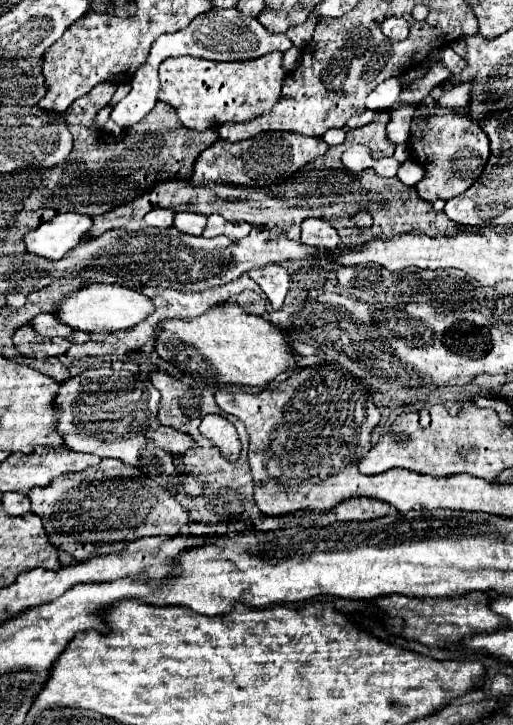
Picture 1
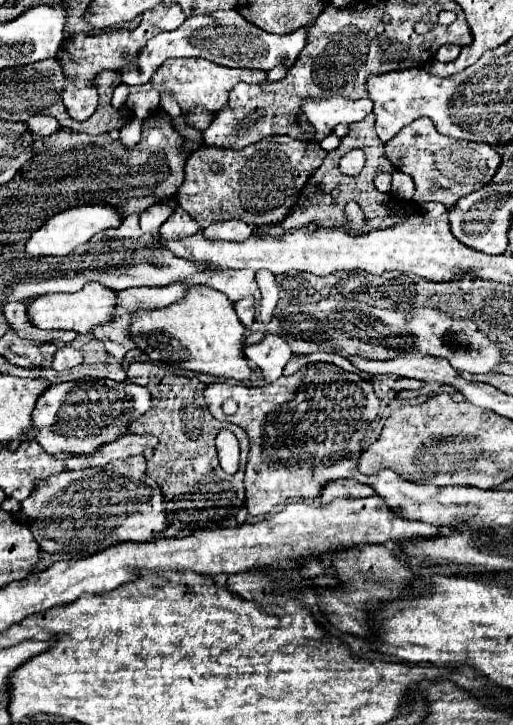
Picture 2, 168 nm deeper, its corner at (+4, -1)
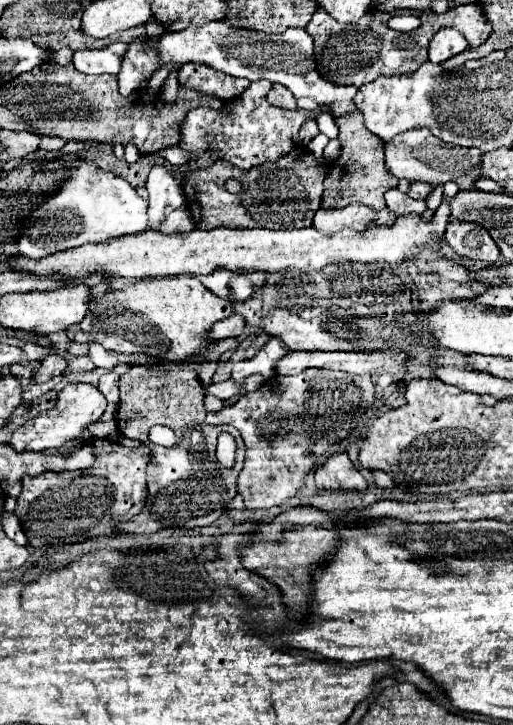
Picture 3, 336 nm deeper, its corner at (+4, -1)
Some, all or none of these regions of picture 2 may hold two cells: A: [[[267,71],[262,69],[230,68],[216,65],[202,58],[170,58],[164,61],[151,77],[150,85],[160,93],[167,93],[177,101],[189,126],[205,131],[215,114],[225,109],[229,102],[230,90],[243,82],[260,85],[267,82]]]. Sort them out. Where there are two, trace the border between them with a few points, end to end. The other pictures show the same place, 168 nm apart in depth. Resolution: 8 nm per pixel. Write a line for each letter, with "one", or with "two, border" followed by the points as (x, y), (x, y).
A: two, border (214, 114), (204, 108), (196, 108), (184, 115)

